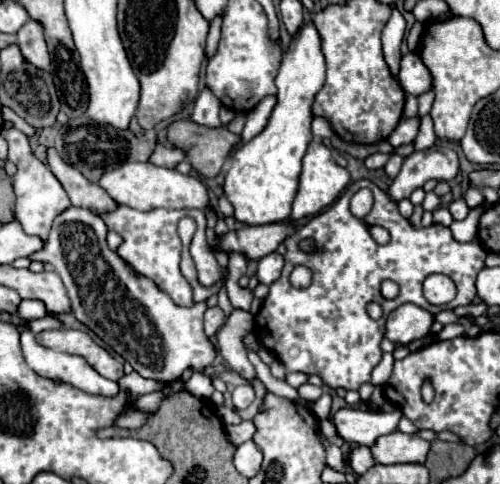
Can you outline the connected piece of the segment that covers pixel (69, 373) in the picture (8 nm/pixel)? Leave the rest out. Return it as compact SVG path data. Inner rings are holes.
M23 331L23 333L21 333L21 343L23 343L23 357L25 357L27 365L29 365L35 373L39 373L41 377L69 383L69 385L73 385L73 387L85 391L85 393L91 393L91 395L101 395L101 397L115 397L115 395L119 395L119 385L117 385L115 381L105 379L103 375L95 373L95 369L91 369L91 365L87 365L87 361L83 361L83 357L47 349L47 347L43 347L43 345L39 345L39 343L35 341L35 335L33 335L31 331Z

